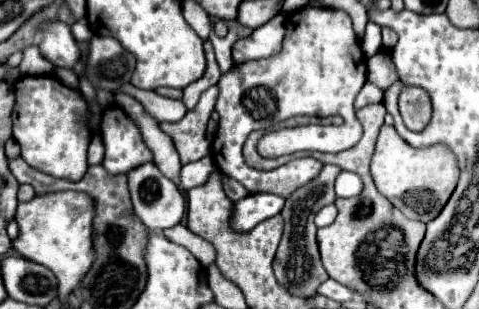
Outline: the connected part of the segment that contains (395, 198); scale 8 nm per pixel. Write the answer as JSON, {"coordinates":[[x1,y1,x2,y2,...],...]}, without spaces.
{"coordinates":[[383,125,371,159,371,177,377,191,387,197,407,219,429,223,441,213,441,209,449,201,457,185,459,169,457,159,453,157,453,153,449,153,449,149,445,149,445,145,413,149,397,135,393,127]]}

